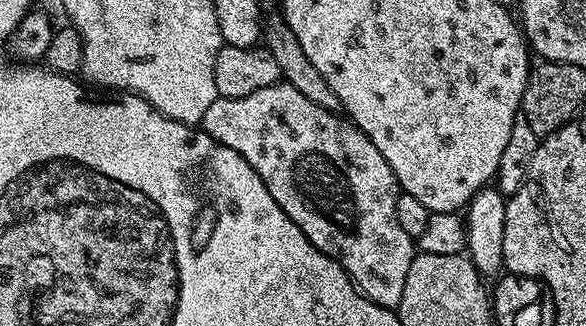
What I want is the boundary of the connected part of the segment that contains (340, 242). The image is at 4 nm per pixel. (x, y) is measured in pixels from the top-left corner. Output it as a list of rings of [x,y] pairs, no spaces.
[[[281,80],[272,84],[270,88],[258,88],[258,92],[250,92],[250,96],[217,97],[216,102],[210,104],[210,108],[206,108],[202,129],[215,142],[221,142],[226,148],[232,148],[234,152],[238,152],[238,156],[242,156],[242,160],[246,160],[246,164],[250,164],[250,168],[254,168],[254,172],[258,172],[262,184],[266,184],[266,192],[270,192],[270,196],[274,196],[278,208],[282,208],[282,212],[286,212],[286,216],[290,216],[290,220],[294,220],[294,224],[298,224],[298,228],[302,228],[306,240],[310,240],[310,244],[314,244],[314,248],[318,248],[318,252],[330,256],[330,260],[334,260],[344,269],[348,274],[348,279],[356,285],[357,290],[364,297],[370,299],[374,304],[385,306],[387,310],[396,310],[399,307],[402,300],[402,284],[406,284],[406,272],[410,269],[410,260],[414,253],[414,239],[406,236],[406,232],[402,232],[402,228],[398,224],[398,211],[394,208],[394,204],[402,191],[390,164],[386,164],[386,156],[382,156],[382,152],[378,152],[378,148],[374,148],[372,141],[357,126],[352,125],[347,117],[314,104],[314,100],[302,96],[302,92],[298,92],[298,88]]]

